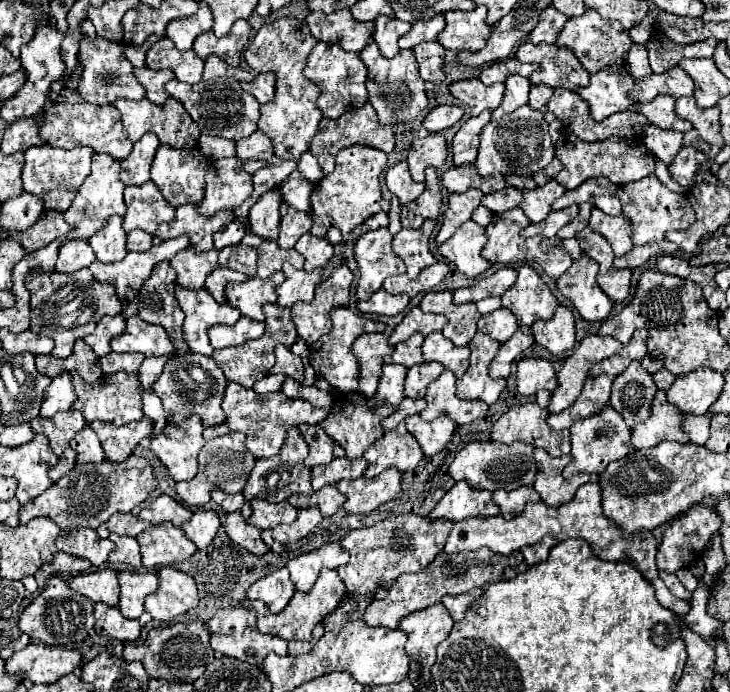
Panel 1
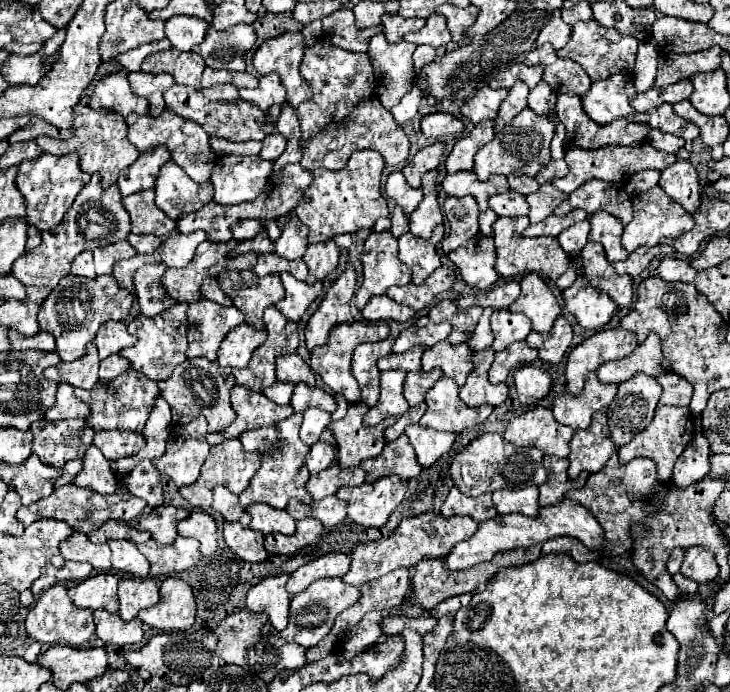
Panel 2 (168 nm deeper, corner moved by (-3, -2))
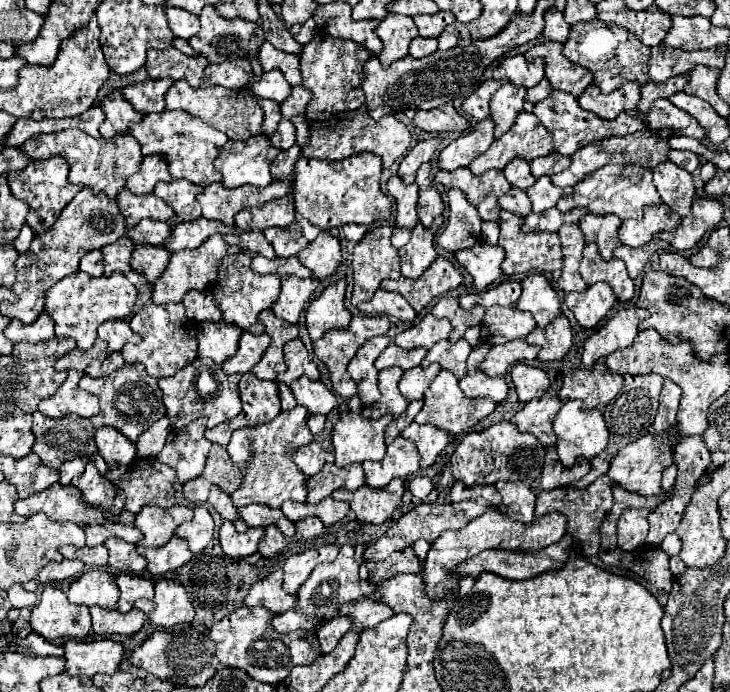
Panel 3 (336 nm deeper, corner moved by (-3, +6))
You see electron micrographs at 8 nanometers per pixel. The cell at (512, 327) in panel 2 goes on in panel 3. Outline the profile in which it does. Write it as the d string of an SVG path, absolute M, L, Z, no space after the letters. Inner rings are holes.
M491 307L481 321L481 341L499 345L513 339L525 339L535 327L531 313L509 307Z

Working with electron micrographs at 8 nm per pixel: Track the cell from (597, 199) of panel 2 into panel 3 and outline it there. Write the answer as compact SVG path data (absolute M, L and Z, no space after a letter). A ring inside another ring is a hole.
M605 165L595 173L587 175L573 191L557 203L559 211L571 211L575 207L587 207L593 215L607 215L613 213L621 221L623 219L639 219L643 217L643 207L661 205L661 197L653 185L653 177L649 169L639 165Z

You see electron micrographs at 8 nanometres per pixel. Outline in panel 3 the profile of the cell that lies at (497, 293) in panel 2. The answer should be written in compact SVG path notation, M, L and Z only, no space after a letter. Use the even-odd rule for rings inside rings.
M505 281L493 289L483 291L483 293L461 295L459 303L463 309L471 309L475 305L481 305L485 309L495 307L495 305L497 307L515 307L519 295L521 295L521 283L519 281Z

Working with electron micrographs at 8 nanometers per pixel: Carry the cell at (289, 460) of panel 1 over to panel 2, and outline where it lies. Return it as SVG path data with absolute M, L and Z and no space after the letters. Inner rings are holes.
M293 413L291 417L287 417L285 421L281 421L281 425L259 427L259 429L247 431L247 433L243 433L239 437L239 441L243 443L243 447L247 451L263 451L275 439L285 439L285 447L281 451L277 451L275 455L269 455L269 457L261 459L259 471L251 479L249 487L239 495L239 503L243 507L249 507L251 503L267 503L267 505L271 505L275 509L285 509L287 501L291 497L297 497L297 499L301 499L305 503L313 501L313 499L309 499L309 493L305 491L305 483L309 479L309 471L307 471L307 467L303 467L303 463L305 463L305 457L311 451L311 447L307 443L303 443L301 437L299 437L299 427L301 427L302 421L303 415L301 413Z

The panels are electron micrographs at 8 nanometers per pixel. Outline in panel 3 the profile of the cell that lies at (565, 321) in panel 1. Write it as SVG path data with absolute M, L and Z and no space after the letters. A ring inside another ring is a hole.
M565 315L553 319L547 327L537 327L527 341L531 345L539 345L541 351L537 355L539 361L559 361L571 349L571 325Z

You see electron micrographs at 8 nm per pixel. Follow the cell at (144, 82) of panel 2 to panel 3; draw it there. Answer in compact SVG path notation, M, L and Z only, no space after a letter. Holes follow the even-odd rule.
M147 79L135 85L129 85L121 91L125 101L131 103L131 107L143 115L147 113L159 113L165 109L165 93L173 85L171 79Z

